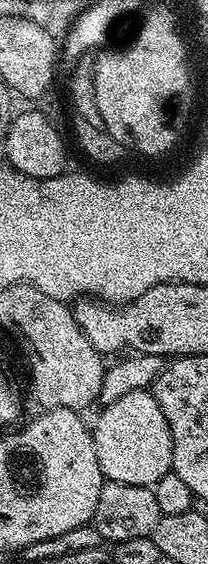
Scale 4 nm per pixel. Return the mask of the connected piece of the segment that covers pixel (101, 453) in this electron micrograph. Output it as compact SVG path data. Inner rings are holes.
M150 390L128 393L121 401L102 408L99 420L93 423L95 452L104 480L125 485L154 488L161 477L170 473L173 461L173 437L161 405Z

